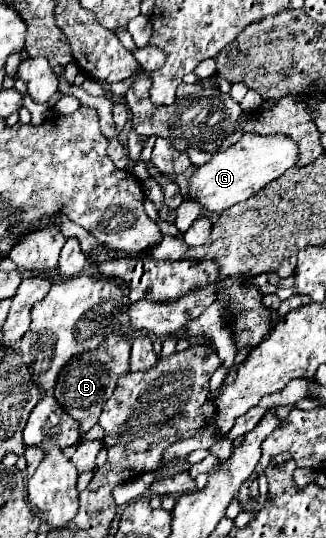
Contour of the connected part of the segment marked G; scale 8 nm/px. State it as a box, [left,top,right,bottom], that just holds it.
[190,132,298,214]

